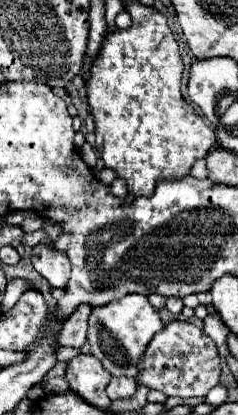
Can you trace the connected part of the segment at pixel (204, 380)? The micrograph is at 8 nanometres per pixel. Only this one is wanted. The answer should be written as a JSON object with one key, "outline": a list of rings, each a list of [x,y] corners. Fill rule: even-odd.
{"outline":[[[171,321],[151,339],[139,369],[137,383],[147,385],[149,389],[163,391],[169,397],[205,397],[209,389],[219,383],[221,357],[213,339],[205,335],[203,329],[187,321]]]}

